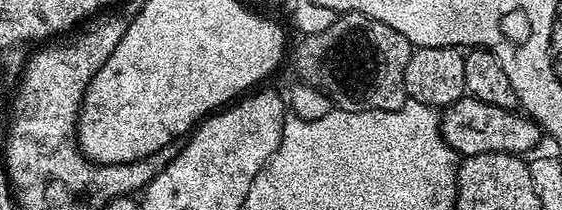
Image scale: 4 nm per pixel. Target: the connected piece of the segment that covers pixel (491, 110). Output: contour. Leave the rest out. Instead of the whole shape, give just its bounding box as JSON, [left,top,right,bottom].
[441,97,541,157]

